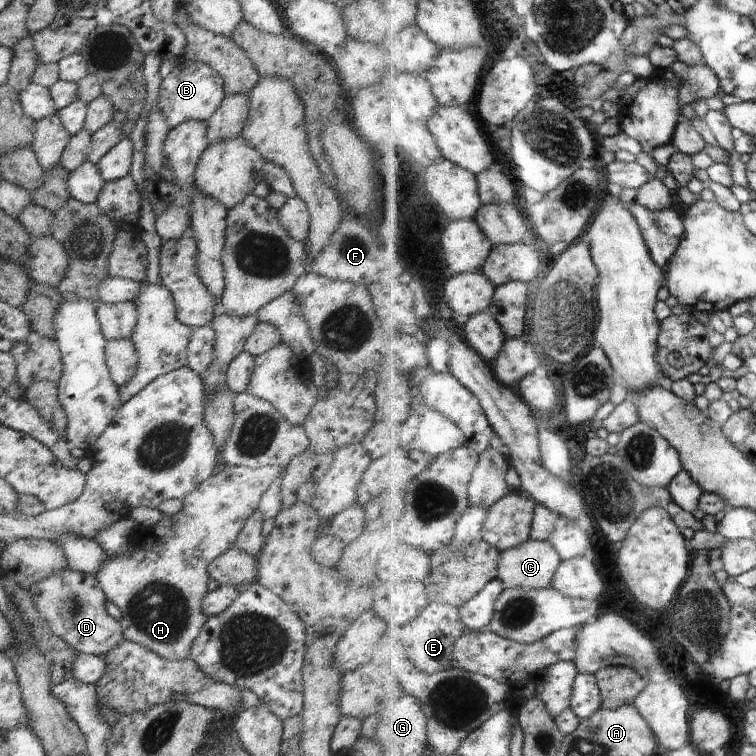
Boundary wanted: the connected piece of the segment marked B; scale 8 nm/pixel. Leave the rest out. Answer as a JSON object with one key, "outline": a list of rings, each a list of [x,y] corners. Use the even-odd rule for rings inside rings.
{"outline":[[[182,58],[177,61],[166,78],[163,78],[156,105],[166,118],[170,129],[188,120],[207,122],[224,100],[226,96],[224,89],[222,77],[212,66]]]}

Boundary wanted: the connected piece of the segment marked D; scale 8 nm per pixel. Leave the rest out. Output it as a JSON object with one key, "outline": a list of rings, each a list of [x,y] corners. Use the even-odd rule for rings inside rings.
{"outline":[[[68,567],[27,589],[36,610],[46,620],[50,630],[76,653],[103,657],[124,640],[122,626],[108,615],[105,609],[106,595],[92,574],[82,574]]]}

